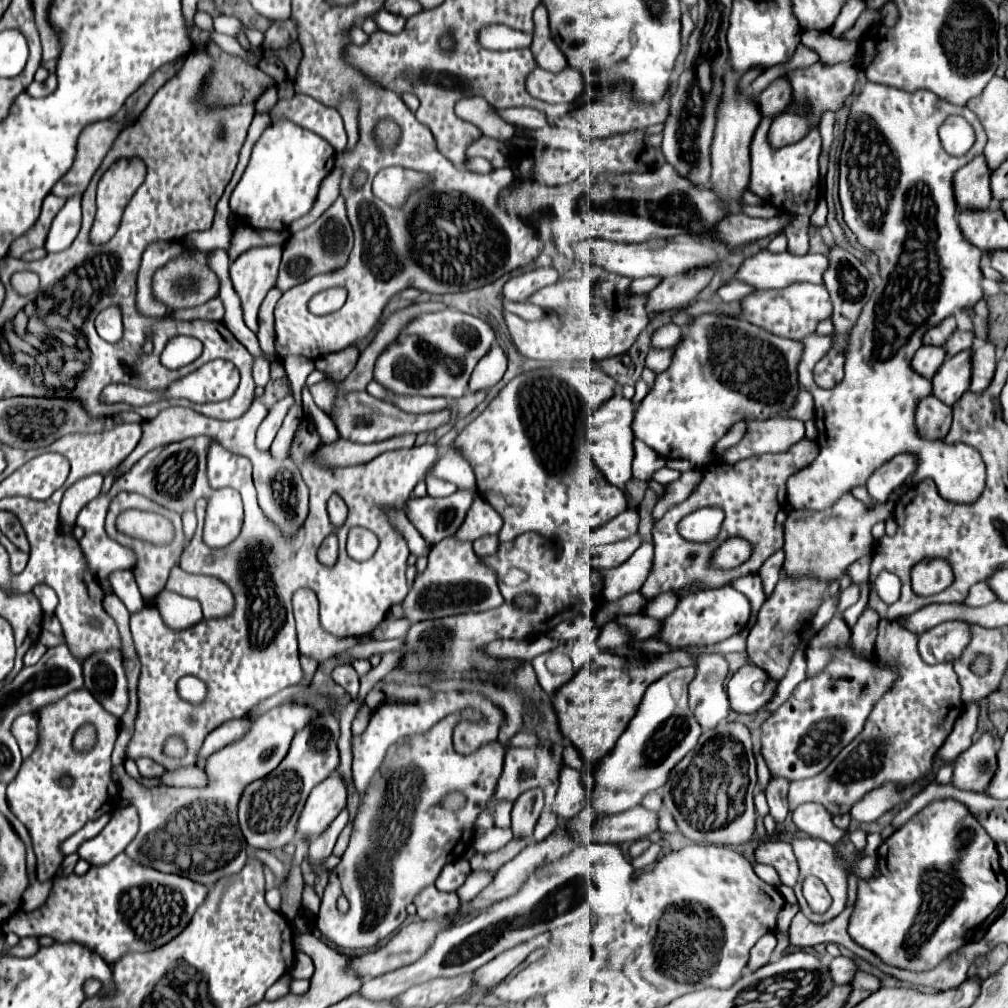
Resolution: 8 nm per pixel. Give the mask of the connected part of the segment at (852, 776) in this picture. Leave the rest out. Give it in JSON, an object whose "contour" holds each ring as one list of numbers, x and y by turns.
{"contour":[[881,620,874,655,883,665,896,665,899,672,897,684,877,700,877,706,873,706,873,712,863,730,853,738,853,744,843,748,825,772,817,778,791,782,791,812,803,802,817,802,833,816,849,814,851,806,879,784,909,784,921,778,931,768,931,760,953,730,957,716,961,716,965,704,961,704,961,684,953,672,953,664,923,664,917,652,917,636,905,630,899,622]]}

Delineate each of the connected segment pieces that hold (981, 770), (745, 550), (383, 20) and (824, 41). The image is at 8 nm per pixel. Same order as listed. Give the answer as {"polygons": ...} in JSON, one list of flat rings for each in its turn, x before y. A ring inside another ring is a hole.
{"polygons":[[[983,734,979,742,973,742,971,748,967,748,953,764,953,786,959,790,971,790,971,792,983,792,989,784,995,768,997,768,997,744,991,734]],[[727,540,717,548,713,562,719,568,735,568,741,562,745,562,749,554,751,554,751,544,745,544,745,540]],[[379,10,377,16,375,16,375,22,377,22,379,30,385,30,385,32,389,32,389,34,397,34,397,32,403,32,407,20,401,18,401,16,397,16,397,14]],[[803,32,801,44,819,52,821,64,825,64,825,66,849,62,859,52,859,40,857,42,845,42,845,40,833,38,829,32]]]}

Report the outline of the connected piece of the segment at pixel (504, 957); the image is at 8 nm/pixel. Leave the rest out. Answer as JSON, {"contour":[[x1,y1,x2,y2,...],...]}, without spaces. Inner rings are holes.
{"contour":[[547,932,521,944,521,948,517,946,517,948,511,948,509,952,503,952,501,956,497,956,497,960,491,960,489,964,475,970,475,976,473,976,475,984,481,984,481,986,499,984,507,974,513,972,513,968,523,964,531,952,535,952,537,948,545,948,549,942,551,942,551,934]]}

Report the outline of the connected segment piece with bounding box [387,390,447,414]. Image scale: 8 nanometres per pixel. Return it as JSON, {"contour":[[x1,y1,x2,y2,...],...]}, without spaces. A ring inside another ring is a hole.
{"contour":[[387,390,389,400,411,414,425,414,425,412,435,412,435,410,443,410,447,408,447,398,429,398,429,396,413,396,413,398,405,398,401,394,395,394,391,390]]}

